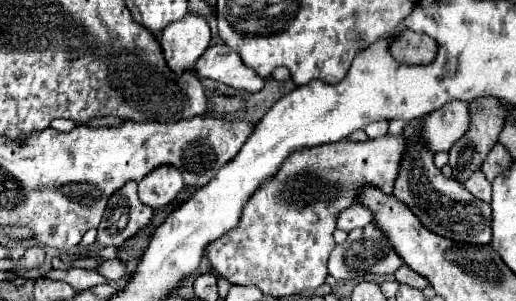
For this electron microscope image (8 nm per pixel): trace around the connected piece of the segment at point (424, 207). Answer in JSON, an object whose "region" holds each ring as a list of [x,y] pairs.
{"region":[[[422,120],[410,122],[404,130],[404,138],[406,138],[406,156],[400,162],[400,172],[394,182],[392,194],[400,202],[404,202],[428,230],[458,242],[490,244],[492,242],[490,204],[474,198],[462,184],[458,184],[454,178],[446,178],[434,166],[434,152],[426,146],[422,138]]]}

